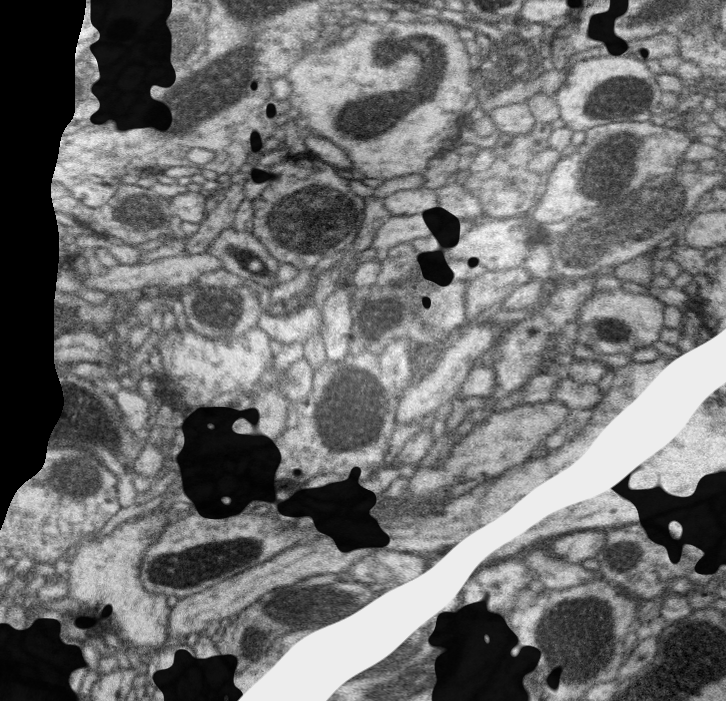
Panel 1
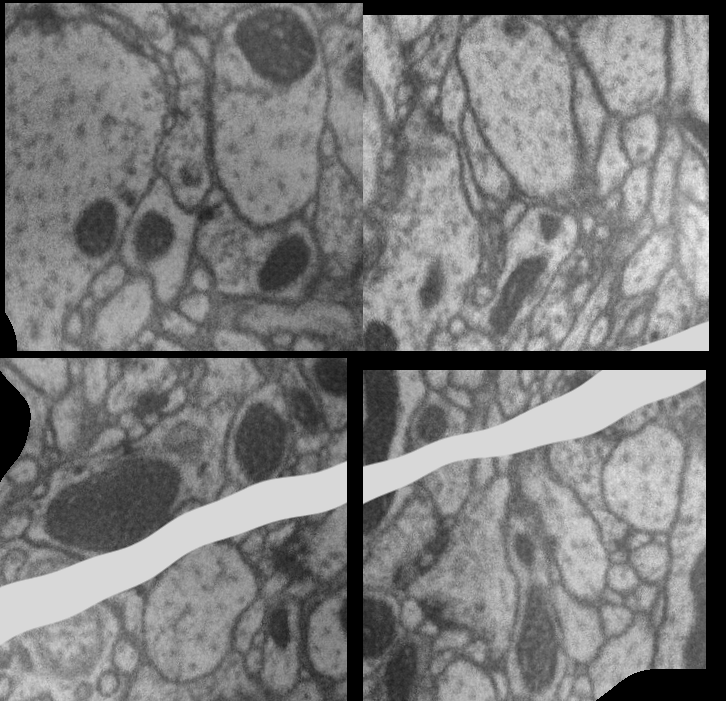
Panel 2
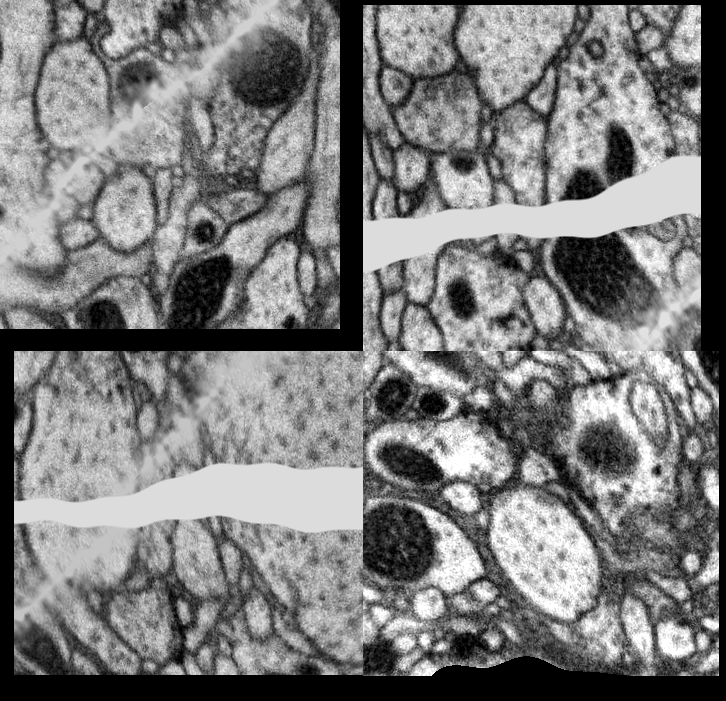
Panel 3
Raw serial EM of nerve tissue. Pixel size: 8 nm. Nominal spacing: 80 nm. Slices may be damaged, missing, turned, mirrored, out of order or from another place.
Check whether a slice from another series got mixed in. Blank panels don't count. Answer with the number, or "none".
1

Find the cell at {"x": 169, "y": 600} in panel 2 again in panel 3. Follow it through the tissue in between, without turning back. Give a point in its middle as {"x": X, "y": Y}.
{"x": 551, "y": 561}

